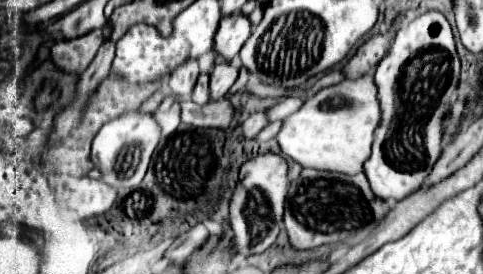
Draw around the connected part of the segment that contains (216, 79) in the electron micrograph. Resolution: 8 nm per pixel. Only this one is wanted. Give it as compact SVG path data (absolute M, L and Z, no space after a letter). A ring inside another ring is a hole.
M229 61L217 63L211 71L211 101L223 99L229 91L229 87L237 81L239 75L239 65L233 65Z

